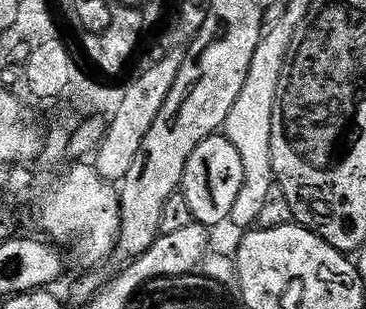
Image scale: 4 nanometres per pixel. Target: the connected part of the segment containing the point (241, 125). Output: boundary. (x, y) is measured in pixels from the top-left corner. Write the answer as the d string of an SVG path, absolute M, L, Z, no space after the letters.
M273 47L257 51L248 69L246 84L230 108L230 116L224 122L223 133L238 148L244 161L244 187L238 192L238 204L234 204L231 225L236 225L240 232L255 227L268 202L272 190L274 194L274 175L272 173L272 125L276 119L278 99L282 89L282 79L286 70L284 60Z

